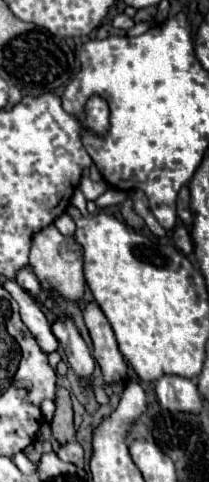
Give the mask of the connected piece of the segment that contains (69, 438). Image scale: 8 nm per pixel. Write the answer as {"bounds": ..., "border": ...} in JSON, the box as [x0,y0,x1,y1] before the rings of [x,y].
{"bounds":[50,388,76,444],"border":[[[66,388],[56,390],[56,414],[54,414],[54,420],[50,422],[50,428],[52,428],[52,438],[58,444],[74,442],[76,428],[72,422],[72,400]]]}

